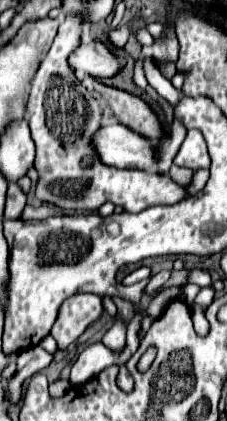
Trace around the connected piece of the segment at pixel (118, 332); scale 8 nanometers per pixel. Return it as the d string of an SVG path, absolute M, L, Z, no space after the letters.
M121 319L105 333L103 345L109 347L111 351L119 351L121 353L121 349L125 347L125 325L123 325Z

